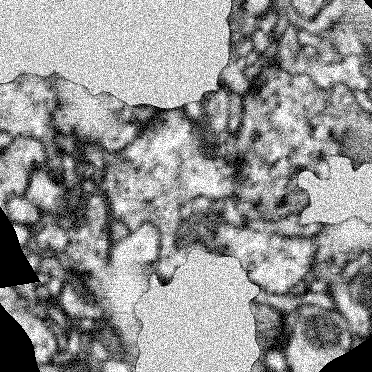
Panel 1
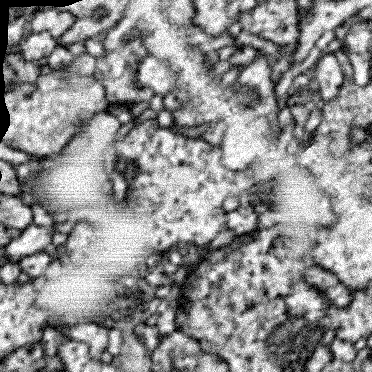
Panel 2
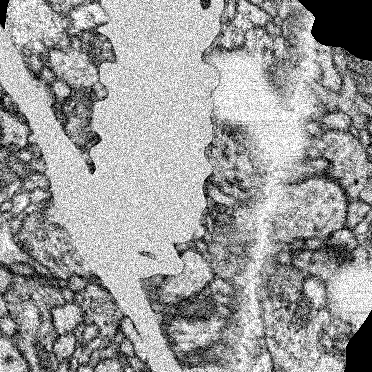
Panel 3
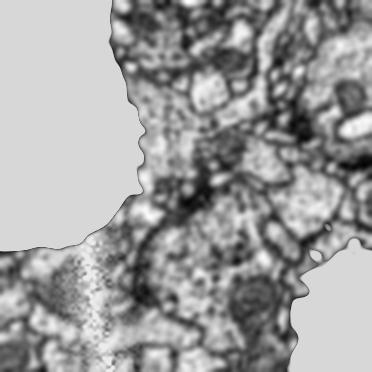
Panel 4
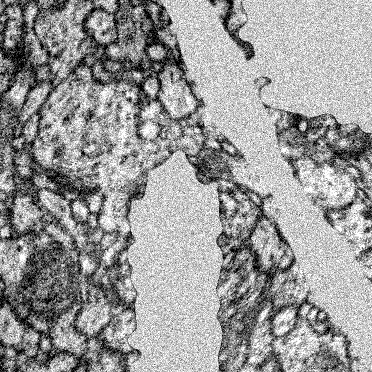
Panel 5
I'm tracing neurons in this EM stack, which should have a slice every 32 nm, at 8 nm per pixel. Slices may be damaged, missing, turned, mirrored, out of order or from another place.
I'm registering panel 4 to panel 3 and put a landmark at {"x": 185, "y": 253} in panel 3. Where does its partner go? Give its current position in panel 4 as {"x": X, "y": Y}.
{"x": 195, "y": 109}

